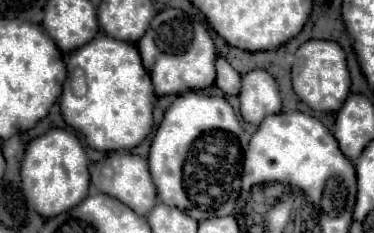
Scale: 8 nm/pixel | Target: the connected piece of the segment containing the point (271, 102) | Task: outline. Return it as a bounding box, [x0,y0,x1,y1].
[240,70,282,124]

